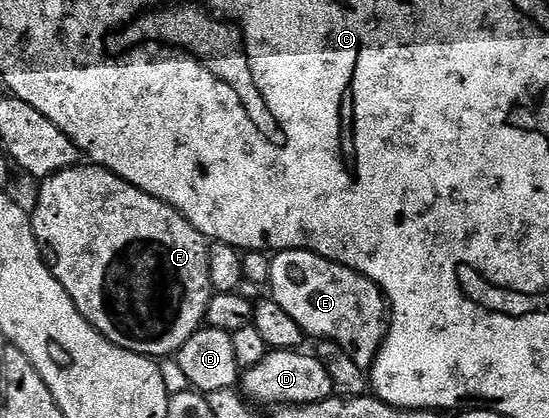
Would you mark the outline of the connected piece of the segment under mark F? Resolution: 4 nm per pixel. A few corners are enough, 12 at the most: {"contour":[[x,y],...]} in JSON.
{"contour":[[102,166],[33,231],[78,312],[161,360],[202,329],[210,243]]}

